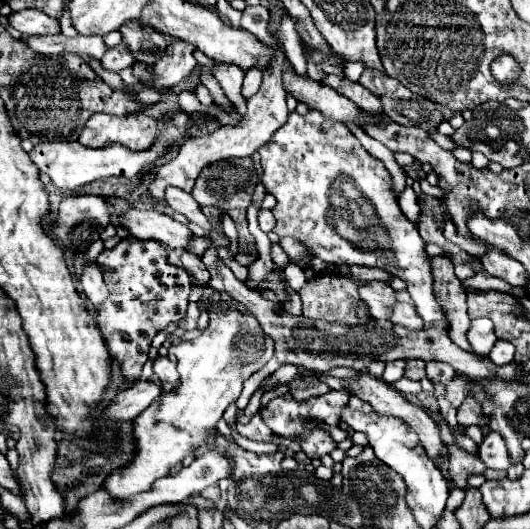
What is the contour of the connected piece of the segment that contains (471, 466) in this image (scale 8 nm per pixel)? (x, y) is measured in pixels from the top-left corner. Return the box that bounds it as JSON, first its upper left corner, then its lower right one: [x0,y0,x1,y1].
[437,418,485,490]

